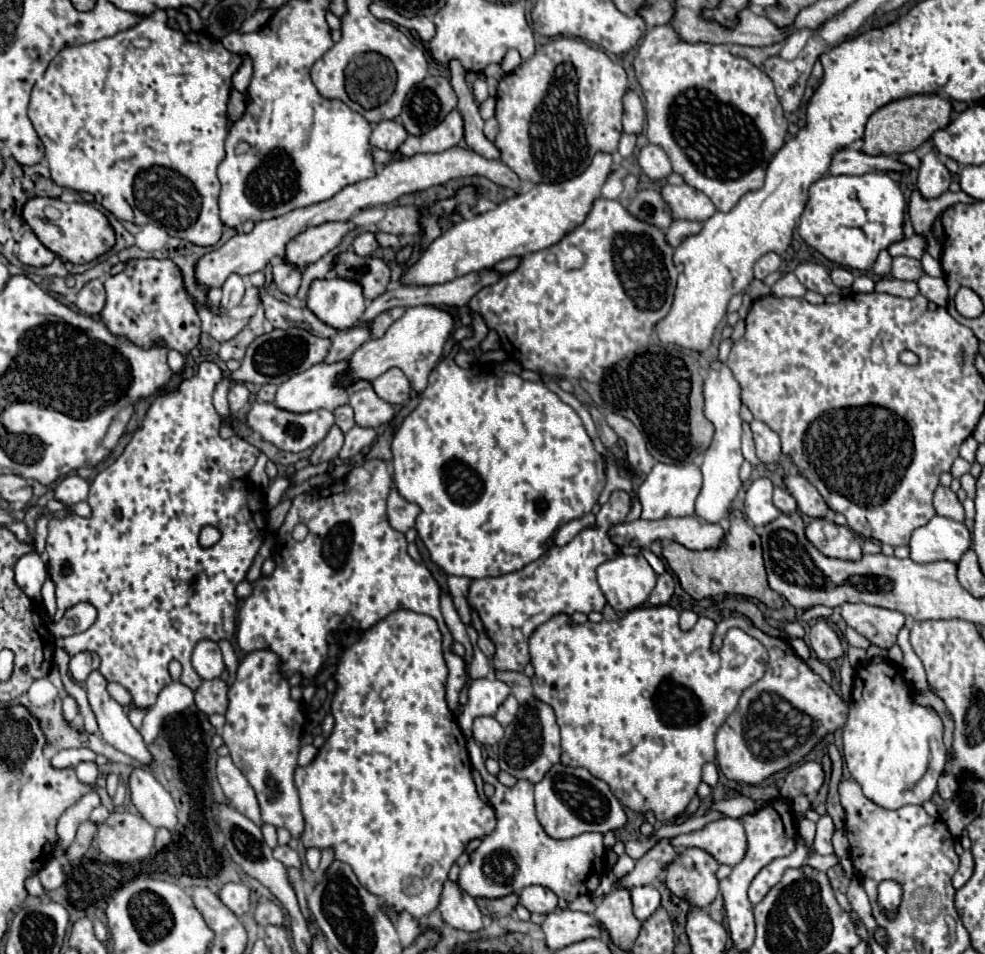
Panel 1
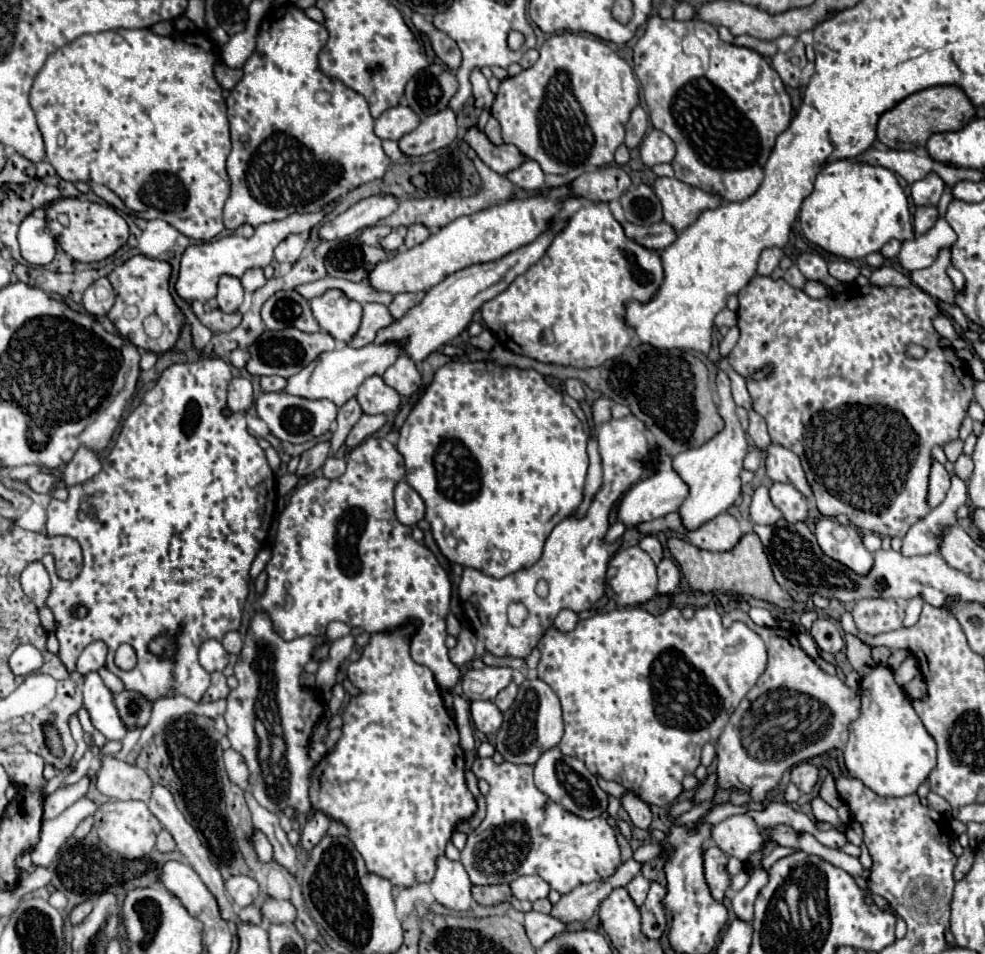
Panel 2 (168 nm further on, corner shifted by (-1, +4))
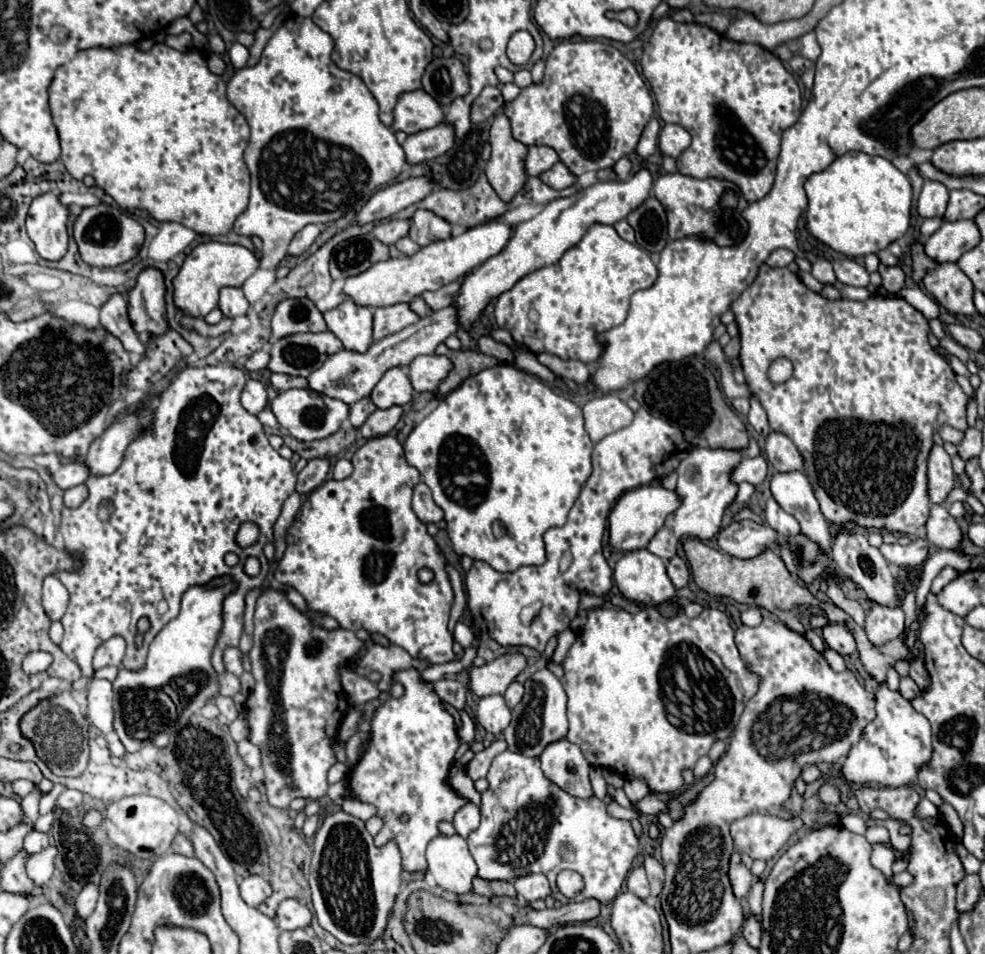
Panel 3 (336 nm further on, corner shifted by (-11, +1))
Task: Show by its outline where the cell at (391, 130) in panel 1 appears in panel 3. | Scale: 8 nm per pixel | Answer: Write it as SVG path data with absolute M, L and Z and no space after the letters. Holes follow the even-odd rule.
M423 90L403 92L395 106L395 130L403 130L407 134L415 134L435 124L441 124L445 118L445 108L433 96L427 96Z

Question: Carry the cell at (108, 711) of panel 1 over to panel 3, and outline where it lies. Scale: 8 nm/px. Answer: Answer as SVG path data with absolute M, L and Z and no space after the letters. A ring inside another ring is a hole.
M91 678L87 686L87 714L95 728L113 732L113 690L109 680Z

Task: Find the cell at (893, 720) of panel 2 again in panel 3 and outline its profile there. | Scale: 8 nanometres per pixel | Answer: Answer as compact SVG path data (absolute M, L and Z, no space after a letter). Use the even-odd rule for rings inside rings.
M883 682L877 690L877 716L863 730L861 742L849 750L841 772L853 784L879 784L891 788L911 786L921 764L931 758L931 752L929 720L915 712L909 700L905 700L899 692L889 690Z

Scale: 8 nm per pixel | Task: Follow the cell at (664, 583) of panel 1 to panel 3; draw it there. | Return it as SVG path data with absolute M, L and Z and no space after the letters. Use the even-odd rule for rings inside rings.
M673 556L667 562L667 574L669 574L669 578L671 578L675 588L683 588L689 582L689 568L687 568L687 564L679 556Z

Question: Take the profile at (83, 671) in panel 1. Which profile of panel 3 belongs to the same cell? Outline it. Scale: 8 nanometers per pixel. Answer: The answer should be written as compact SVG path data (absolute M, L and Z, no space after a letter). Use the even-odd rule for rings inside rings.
M113 636L97 648L93 668L99 670L103 666L121 666L123 656L125 656L125 640L121 636Z

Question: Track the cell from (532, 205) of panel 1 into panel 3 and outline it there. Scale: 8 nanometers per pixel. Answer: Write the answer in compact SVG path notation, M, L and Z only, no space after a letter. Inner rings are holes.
M485 222L475 228L469 228L461 236L451 236L447 240L437 240L421 248L415 256L389 258L367 268L359 276L349 276L345 280L343 292L359 306L367 308L385 308L401 302L409 302L425 290L439 290L441 286L463 278L467 272L475 270L479 264L499 254L511 238L511 226L503 222Z

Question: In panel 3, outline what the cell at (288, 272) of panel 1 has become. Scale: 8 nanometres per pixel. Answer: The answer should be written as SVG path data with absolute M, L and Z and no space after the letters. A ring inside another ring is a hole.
M307 224L303 230L299 230L295 236L293 236L293 240L291 240L291 244L289 244L289 254L291 256L301 256L313 242L315 242L315 238L319 236L319 226L315 226L315 224Z

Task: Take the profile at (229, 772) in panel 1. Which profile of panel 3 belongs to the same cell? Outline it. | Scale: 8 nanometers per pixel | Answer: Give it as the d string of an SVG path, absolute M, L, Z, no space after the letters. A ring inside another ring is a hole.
M241 740L239 742L239 754L245 760L245 764L249 768L259 768L261 766L261 752L255 744L251 744L249 740Z

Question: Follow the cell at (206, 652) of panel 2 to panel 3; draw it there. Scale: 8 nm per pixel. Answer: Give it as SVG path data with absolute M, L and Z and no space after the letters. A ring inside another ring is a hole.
M227 648L223 652L223 658L225 658L225 668L227 672L235 674L235 676L241 676L245 670L243 670L243 654L239 648Z

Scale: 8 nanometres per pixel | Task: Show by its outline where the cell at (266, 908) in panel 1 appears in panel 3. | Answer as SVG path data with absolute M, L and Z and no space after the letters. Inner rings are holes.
M287 898L277 908L277 924L281 930L297 930L307 928L311 924L311 910L295 898Z

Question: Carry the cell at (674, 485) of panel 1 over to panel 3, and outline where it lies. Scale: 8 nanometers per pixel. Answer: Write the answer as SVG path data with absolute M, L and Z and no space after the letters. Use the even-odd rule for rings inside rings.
M641 486L625 492L609 514L609 550L611 552L635 552L649 544L649 540L663 526L665 518L677 510L681 500L675 492L661 486Z

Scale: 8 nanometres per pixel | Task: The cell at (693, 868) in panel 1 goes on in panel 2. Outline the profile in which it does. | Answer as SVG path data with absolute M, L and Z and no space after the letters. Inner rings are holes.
M711 843L703 849L703 861L705 861L705 881L709 885L709 891L713 893L713 899L723 901L725 891L729 887L729 875L725 871L727 855L717 845Z

